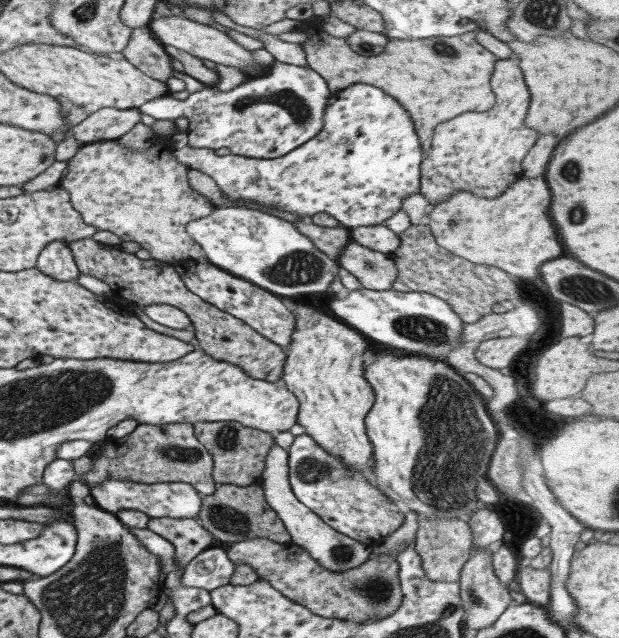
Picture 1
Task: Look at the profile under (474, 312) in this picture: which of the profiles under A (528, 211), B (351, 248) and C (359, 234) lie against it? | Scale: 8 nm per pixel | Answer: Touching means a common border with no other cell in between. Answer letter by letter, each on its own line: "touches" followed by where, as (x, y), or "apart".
A: touches (459, 256)
B: touches (394, 269)
C: touches (397, 246)

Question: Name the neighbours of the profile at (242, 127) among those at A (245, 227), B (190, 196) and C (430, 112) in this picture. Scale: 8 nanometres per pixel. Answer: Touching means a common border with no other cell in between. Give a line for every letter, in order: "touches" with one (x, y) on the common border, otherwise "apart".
A: apart
B: apart
C: touches (320, 77)

